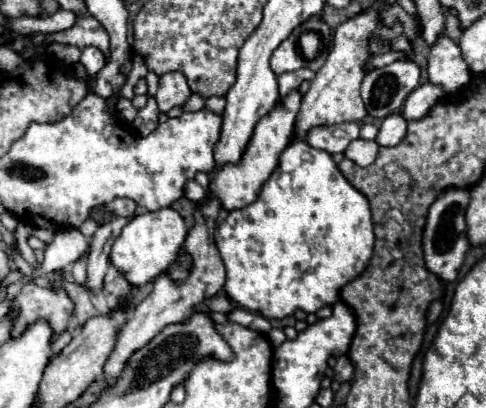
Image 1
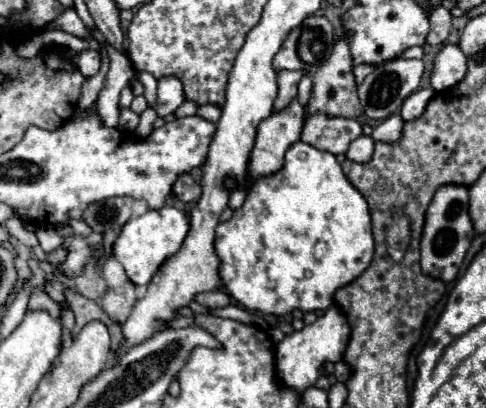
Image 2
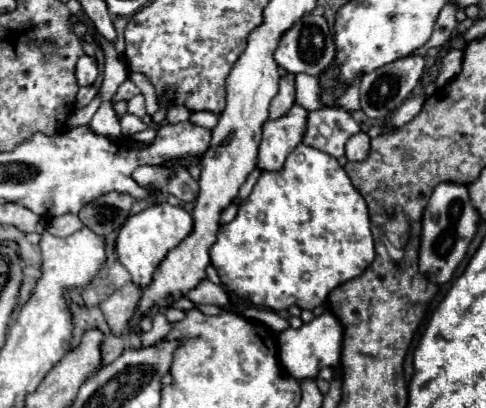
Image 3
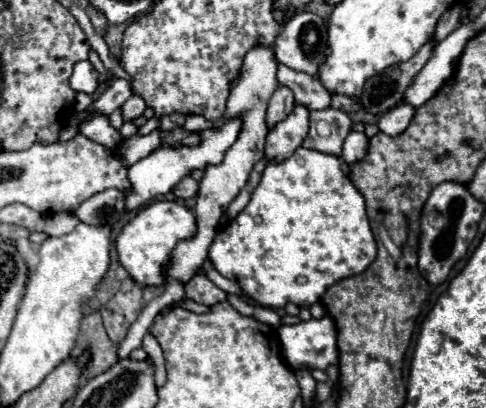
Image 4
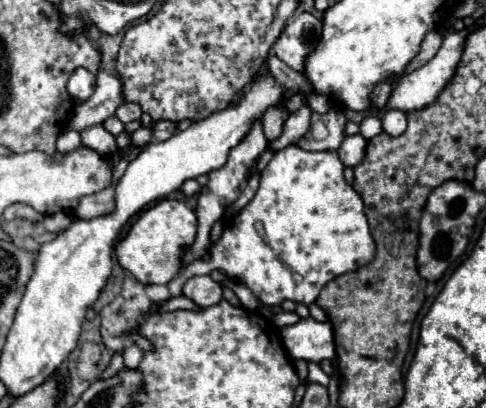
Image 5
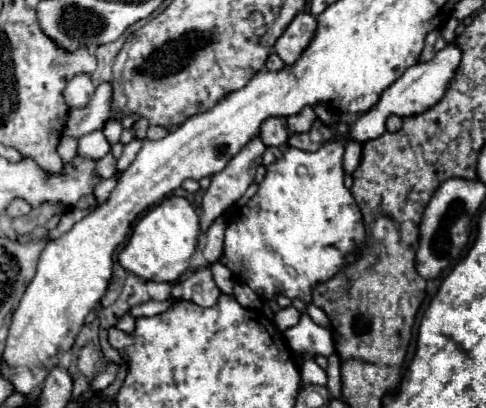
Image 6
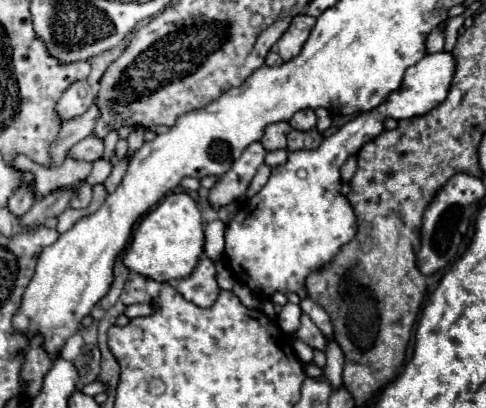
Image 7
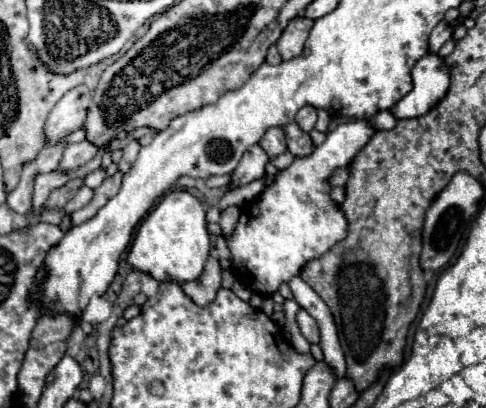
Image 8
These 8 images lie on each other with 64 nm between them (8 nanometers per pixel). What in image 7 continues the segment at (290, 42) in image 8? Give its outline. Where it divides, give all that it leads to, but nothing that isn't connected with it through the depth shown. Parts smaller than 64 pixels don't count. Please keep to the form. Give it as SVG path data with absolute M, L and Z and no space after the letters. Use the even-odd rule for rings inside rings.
M300 14L292 18L290 28L282 34L282 38L276 42L276 50L282 56L282 60L292 60L300 54L304 42L308 40L308 34L312 30L312 24L316 24L316 18Z

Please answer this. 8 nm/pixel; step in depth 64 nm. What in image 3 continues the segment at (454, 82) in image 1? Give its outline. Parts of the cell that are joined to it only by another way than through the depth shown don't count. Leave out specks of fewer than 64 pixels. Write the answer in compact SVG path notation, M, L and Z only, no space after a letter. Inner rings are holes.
M462 50L456 52L448 52L442 60L442 70L438 76L438 86L446 84L448 80L452 80L452 76L456 76L456 72L460 72L460 60L462 60Z

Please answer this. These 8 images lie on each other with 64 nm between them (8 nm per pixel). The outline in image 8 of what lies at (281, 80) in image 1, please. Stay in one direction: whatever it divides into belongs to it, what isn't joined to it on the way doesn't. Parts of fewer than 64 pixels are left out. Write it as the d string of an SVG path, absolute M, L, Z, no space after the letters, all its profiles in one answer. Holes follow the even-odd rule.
M270 128L264 136L262 136L262 140L258 142L262 148L264 148L264 152L268 154L268 158L272 160L272 158L276 158L278 154L282 154L282 152L286 152L286 136L284 136L284 132L282 132L282 128Z

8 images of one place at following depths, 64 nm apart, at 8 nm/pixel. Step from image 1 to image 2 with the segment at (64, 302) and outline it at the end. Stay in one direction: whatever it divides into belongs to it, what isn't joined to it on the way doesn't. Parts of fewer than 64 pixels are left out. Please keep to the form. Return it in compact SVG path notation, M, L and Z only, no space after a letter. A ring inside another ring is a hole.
M40 288L36 290L36 292L32 292L32 296L30 296L30 304L28 304L30 308L52 308L52 312L64 312L64 306L62 304L58 304L58 302L54 302L46 292L42 292Z

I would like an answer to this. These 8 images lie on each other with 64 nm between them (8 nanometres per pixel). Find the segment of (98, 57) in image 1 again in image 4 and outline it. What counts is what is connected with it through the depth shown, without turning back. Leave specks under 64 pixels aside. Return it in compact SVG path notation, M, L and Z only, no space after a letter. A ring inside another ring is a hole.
M80 62L76 64L72 76L70 76L70 88L74 92L84 92L92 96L98 88L98 74L90 62Z

